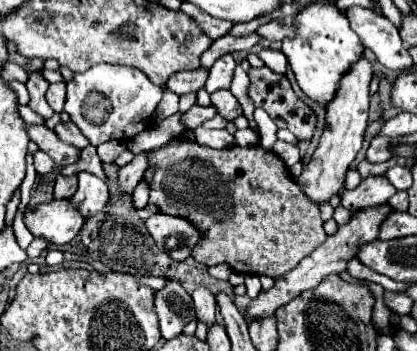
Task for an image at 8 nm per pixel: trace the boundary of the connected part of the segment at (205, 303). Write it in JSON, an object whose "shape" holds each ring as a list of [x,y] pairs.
{"shape":[[[197,287],[193,293],[193,305],[197,311],[197,317],[203,319],[209,327],[215,323],[215,295],[207,287]]]}

